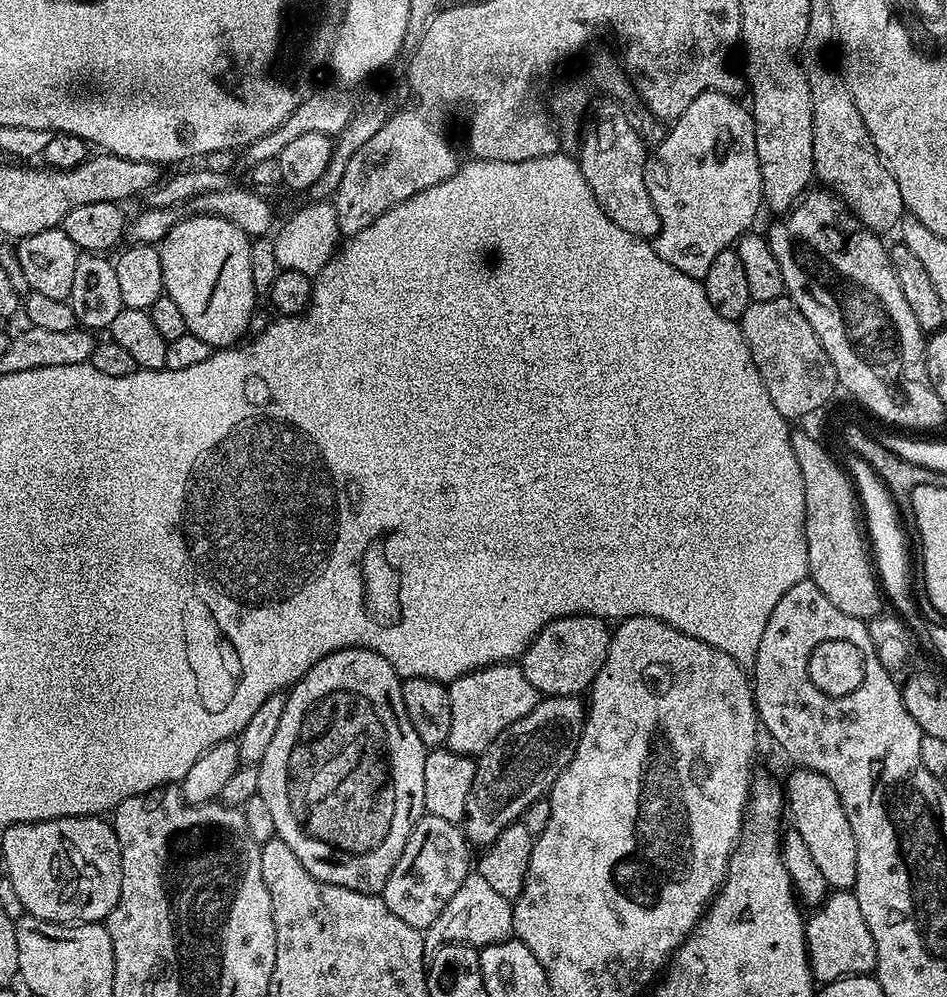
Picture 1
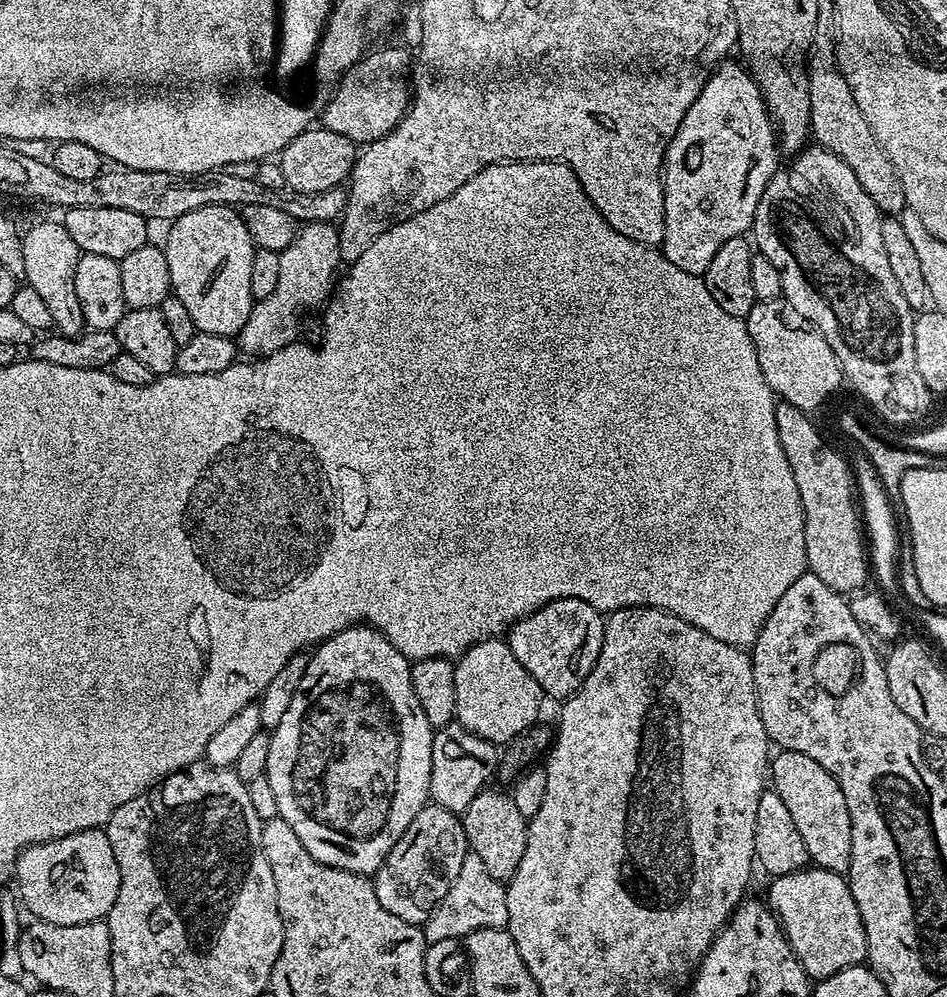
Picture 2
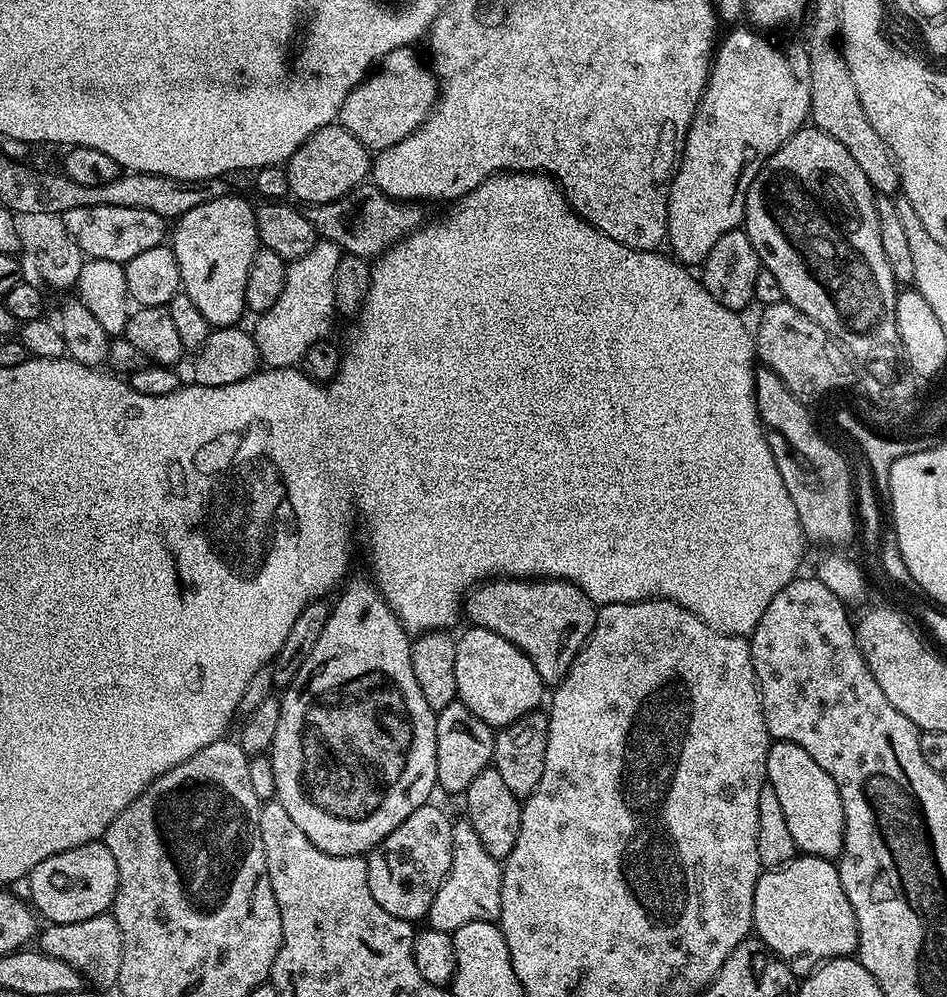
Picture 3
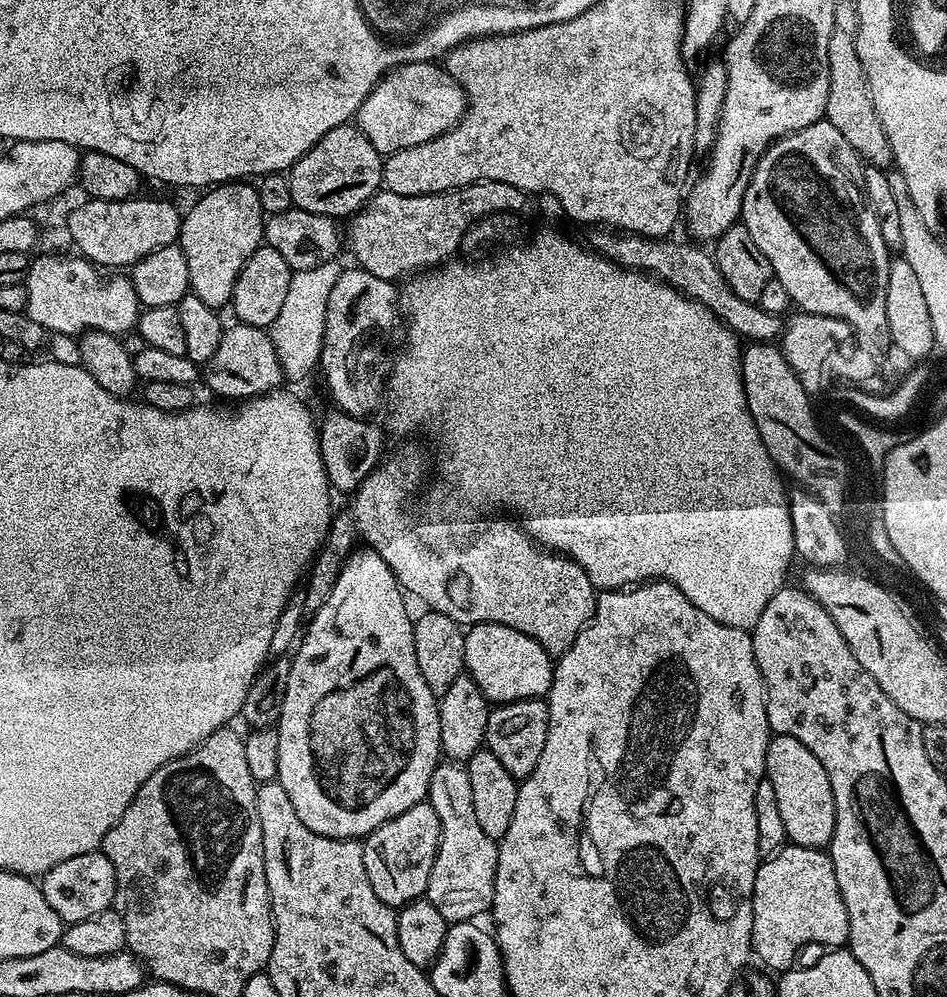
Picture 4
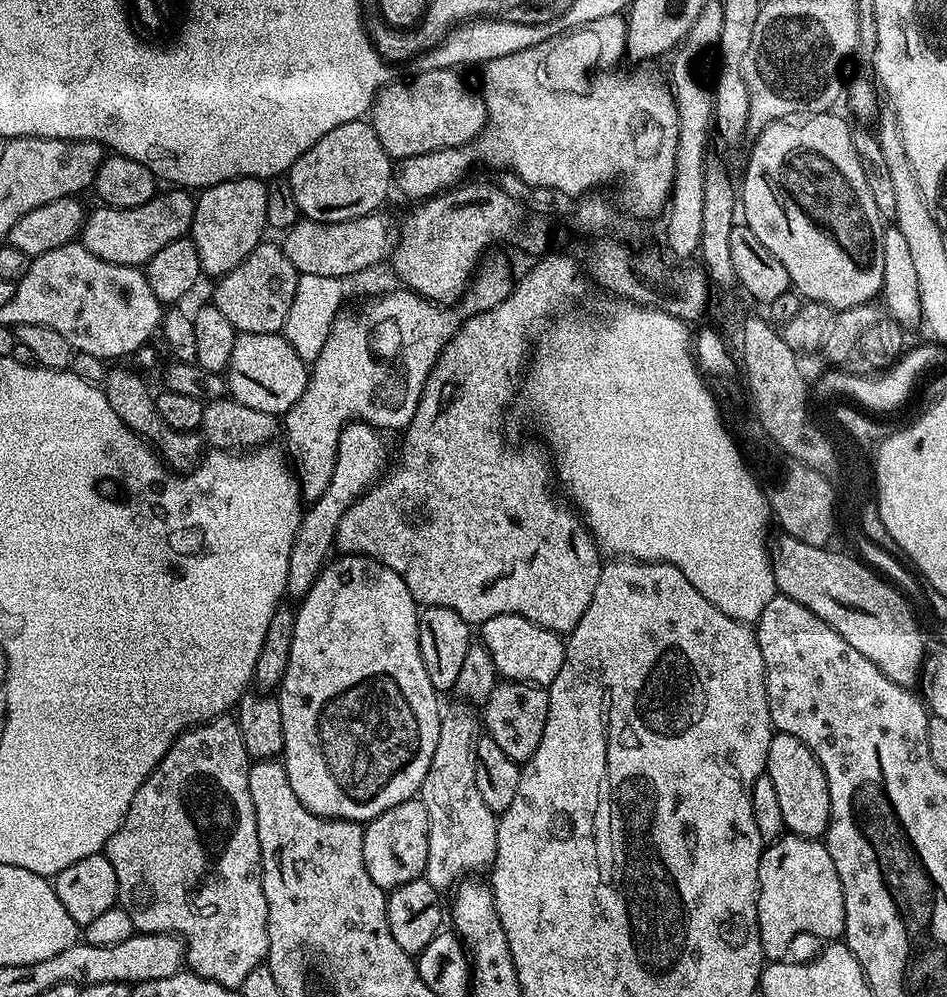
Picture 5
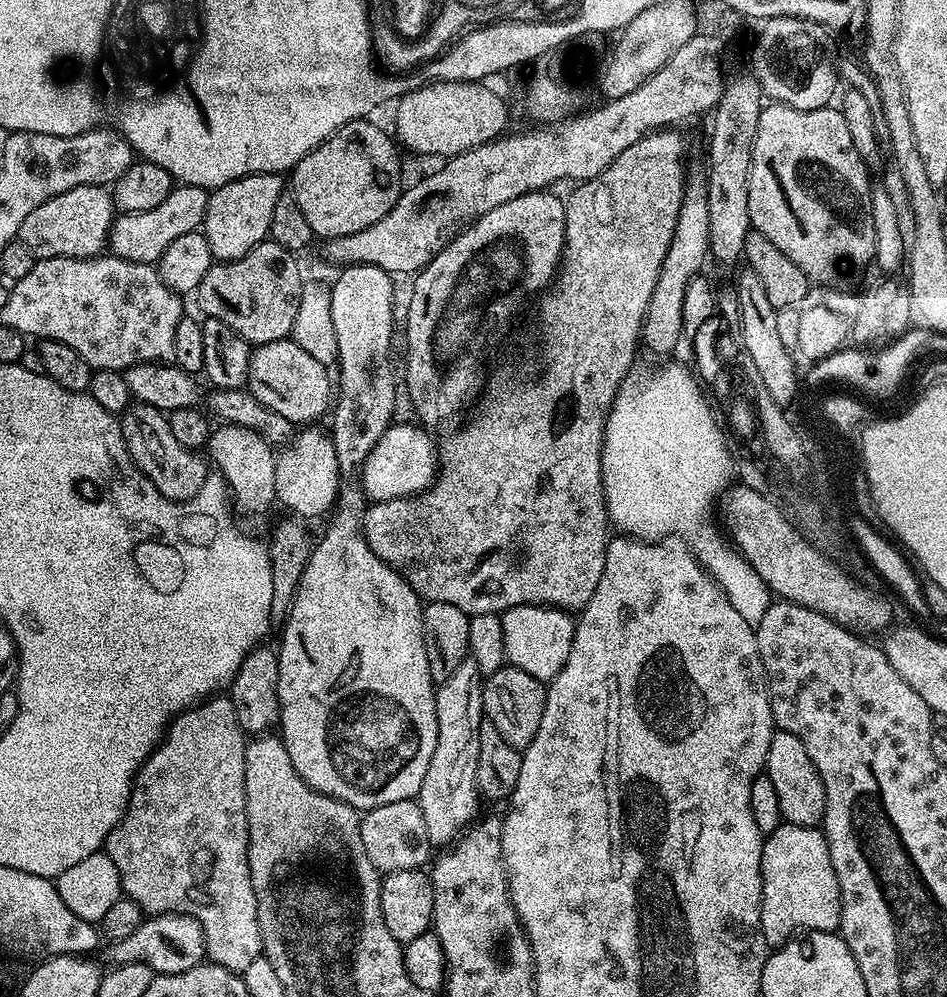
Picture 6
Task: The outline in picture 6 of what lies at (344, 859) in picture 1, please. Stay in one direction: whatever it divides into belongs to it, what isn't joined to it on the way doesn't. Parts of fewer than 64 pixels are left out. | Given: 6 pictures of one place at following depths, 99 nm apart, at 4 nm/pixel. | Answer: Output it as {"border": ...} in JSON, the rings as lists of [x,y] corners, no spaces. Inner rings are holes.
{"border":[[[341,479],[340,491],[331,513],[332,525],[324,532],[321,540],[315,541],[310,558],[302,570],[302,578],[298,582],[296,597],[288,619],[283,621],[284,633],[278,643],[278,698],[280,699],[279,735],[286,746],[286,754],[290,754],[290,762],[294,762],[294,770],[309,786],[327,796],[338,798],[357,810],[367,810],[386,806],[386,802],[402,802],[419,797],[422,778],[426,778],[426,770],[430,766],[430,757],[434,755],[434,746],[438,742],[438,714],[436,713],[436,689],[430,674],[430,662],[426,662],[426,646],[422,634],[422,610],[424,604],[420,595],[405,582],[396,569],[391,568],[384,559],[374,554],[364,540],[364,510],[366,497],[359,479]]]}

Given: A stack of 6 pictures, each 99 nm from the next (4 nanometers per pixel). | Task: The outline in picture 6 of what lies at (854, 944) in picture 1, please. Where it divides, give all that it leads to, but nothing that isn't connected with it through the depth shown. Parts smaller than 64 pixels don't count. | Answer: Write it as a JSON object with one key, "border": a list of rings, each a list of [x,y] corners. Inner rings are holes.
{"border":[[[781,823],[767,833],[762,846],[762,906],[760,929],[770,946],[791,941],[795,932],[808,928],[813,932],[836,932],[840,927],[840,887],[838,874],[834,874],[834,862],[830,862],[830,846],[819,827],[794,826]]]}

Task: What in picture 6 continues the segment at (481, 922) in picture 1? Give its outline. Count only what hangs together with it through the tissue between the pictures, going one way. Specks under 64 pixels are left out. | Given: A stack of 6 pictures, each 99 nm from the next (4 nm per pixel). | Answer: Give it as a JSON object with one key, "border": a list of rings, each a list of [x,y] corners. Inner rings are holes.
{"border":[[[470,658],[464,660],[462,666],[458,666],[458,670],[450,674],[450,678],[439,681],[436,689],[436,713],[438,714],[438,742],[434,746],[434,755],[430,757],[426,778],[422,778],[418,803],[422,810],[422,818],[426,818],[426,830],[430,834],[432,845],[448,846],[477,819],[476,807],[482,804],[476,790],[478,730],[480,721],[485,719],[482,706],[482,677],[476,669],[475,662]]]}

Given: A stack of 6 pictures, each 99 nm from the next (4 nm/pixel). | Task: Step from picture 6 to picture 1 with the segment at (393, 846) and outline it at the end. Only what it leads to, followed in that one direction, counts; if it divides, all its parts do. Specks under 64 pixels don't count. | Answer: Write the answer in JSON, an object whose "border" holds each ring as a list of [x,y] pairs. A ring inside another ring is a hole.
{"border":[[[427,814],[421,816],[406,842],[406,850],[402,850],[402,858],[398,858],[394,870],[390,870],[390,878],[382,893],[386,906],[390,906],[390,910],[394,910],[398,918],[402,918],[402,922],[421,930],[428,929],[434,918],[438,918],[438,914],[446,910],[446,902],[454,898],[458,886],[462,886],[464,879],[470,875],[468,851],[470,845],[457,825],[446,822],[446,818],[434,818]]]}

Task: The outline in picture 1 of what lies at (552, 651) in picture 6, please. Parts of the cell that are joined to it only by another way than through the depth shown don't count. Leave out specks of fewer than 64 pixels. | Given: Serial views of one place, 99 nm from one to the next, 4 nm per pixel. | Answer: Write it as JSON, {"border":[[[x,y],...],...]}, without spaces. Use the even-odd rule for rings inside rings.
{"border":[[[519,663],[491,664],[475,668],[470,674],[448,684],[450,694],[450,734],[447,747],[452,752],[473,758],[491,748],[496,739],[514,722],[536,709],[542,697],[526,678]]]}

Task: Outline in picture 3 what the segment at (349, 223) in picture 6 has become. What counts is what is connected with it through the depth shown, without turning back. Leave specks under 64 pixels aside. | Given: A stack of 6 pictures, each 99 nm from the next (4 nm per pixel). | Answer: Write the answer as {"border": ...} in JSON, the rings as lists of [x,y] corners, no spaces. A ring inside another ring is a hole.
{"border":[[[333,122],[322,126],[294,154],[286,161],[286,171],[290,182],[290,193],[301,200],[301,205],[325,204],[334,202],[343,196],[353,195],[359,184],[365,183],[369,179],[373,157],[370,149],[350,130],[343,128],[338,122]]]}

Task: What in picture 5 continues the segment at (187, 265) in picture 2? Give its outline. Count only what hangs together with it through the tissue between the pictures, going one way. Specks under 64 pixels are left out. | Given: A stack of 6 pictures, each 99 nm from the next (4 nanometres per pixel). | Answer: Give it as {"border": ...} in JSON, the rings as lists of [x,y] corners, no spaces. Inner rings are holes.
{"border":[[[255,176],[218,182],[195,197],[196,209],[190,238],[198,250],[198,262],[205,277],[219,278],[238,266],[265,239],[267,183]]]}

